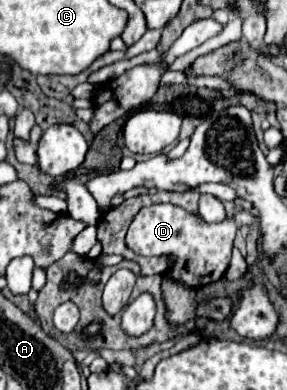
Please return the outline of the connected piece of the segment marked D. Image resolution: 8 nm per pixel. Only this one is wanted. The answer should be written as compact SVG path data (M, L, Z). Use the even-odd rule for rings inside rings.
M154 203L150 207L142 207L126 231L128 249L138 255L170 255L174 263L168 269L168 277L192 287L202 287L218 281L230 263L232 245L206 245L208 225L198 215L188 215L184 209L172 203Z

